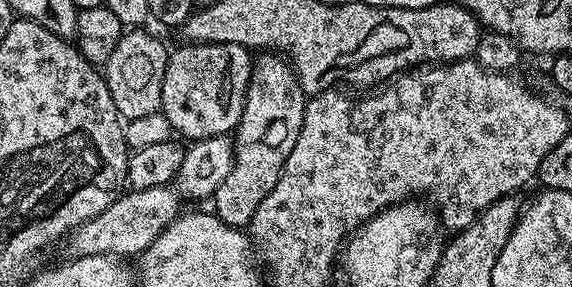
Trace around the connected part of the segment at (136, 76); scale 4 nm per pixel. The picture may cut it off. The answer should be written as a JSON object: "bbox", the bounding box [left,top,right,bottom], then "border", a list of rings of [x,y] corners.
{"bbox":[105,29,169,120],"border":[[[127,29],[113,48],[105,64],[107,88],[113,97],[113,105],[124,120],[145,117],[161,110],[161,85],[165,81],[165,65],[169,47],[166,47],[147,29]]]}

